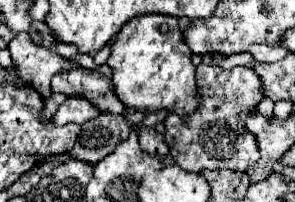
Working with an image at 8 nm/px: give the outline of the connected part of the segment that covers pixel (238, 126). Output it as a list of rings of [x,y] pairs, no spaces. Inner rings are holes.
[[[199,65],[195,71],[197,91],[201,103],[189,119],[181,119],[177,115],[167,115],[165,123],[165,141],[171,147],[171,157],[185,169],[199,173],[201,169],[233,169],[245,171],[259,159],[257,141],[245,129],[245,119],[249,111],[253,111],[261,99],[261,81],[253,69],[235,67],[225,71],[221,67]]]

